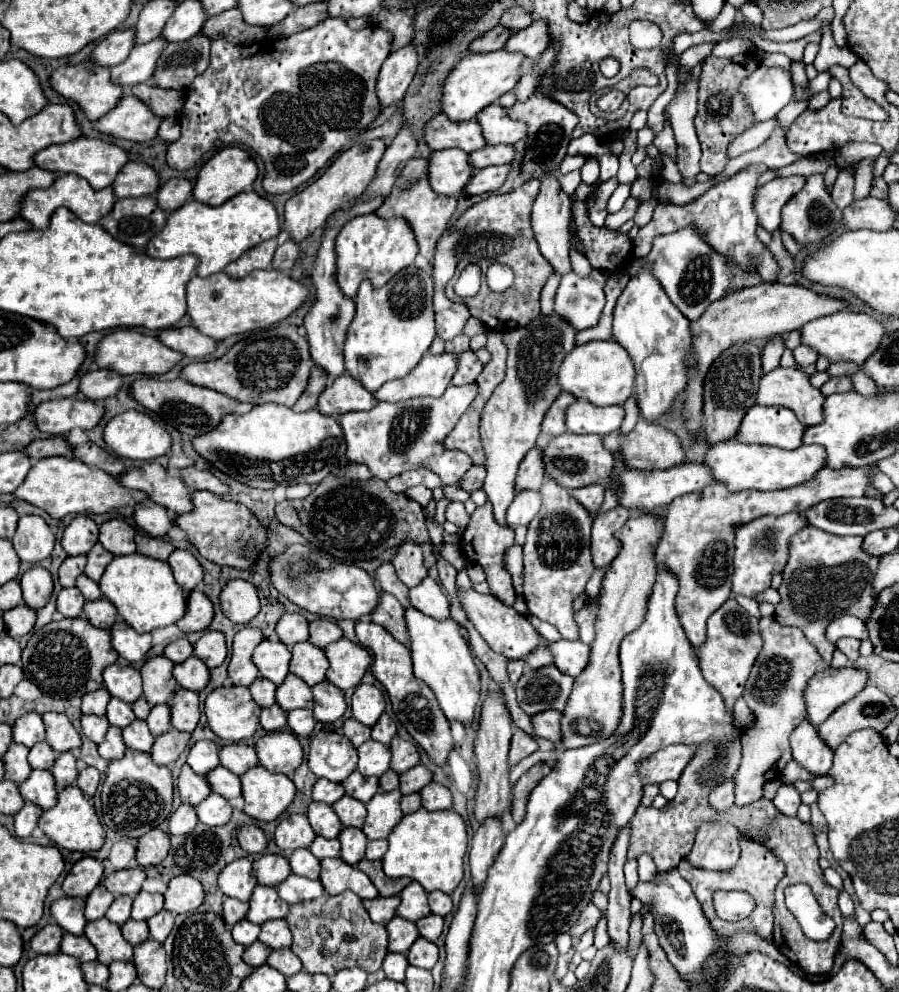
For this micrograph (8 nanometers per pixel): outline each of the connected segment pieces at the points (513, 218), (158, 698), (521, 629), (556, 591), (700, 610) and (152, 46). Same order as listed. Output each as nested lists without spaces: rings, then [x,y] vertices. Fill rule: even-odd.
[[[531,179],[509,193],[491,195],[489,199],[475,203],[451,227],[451,231],[461,233],[461,243],[457,245],[457,259],[459,259],[457,273],[465,265],[475,263],[483,269],[482,275],[485,275],[487,267],[495,261],[505,263],[515,271],[515,281],[513,281],[511,289],[507,289],[505,293],[493,293],[483,278],[481,289],[476,296],[461,299],[453,293],[453,281],[447,283],[447,297],[455,303],[465,303],[469,307],[469,311],[473,313],[473,317],[479,319],[481,323],[485,323],[485,327],[491,331],[505,333],[505,331],[515,329],[517,325],[519,327],[527,325],[535,315],[539,315],[539,293],[551,275],[551,267],[547,265],[547,259],[543,259],[543,255],[537,247],[537,241],[533,237],[531,223],[529,223],[531,207],[533,207],[537,193],[539,193],[539,181]]]
[[[151,657],[141,667],[143,677],[143,697],[149,705],[167,703],[175,693],[175,679],[173,679],[173,661],[167,657]]]
[[[457,587],[457,597],[459,603],[467,615],[467,619],[475,625],[475,629],[481,633],[481,637],[487,641],[487,645],[505,655],[507,659],[525,659],[537,645],[549,645],[549,641],[545,641],[541,635],[537,635],[537,631],[533,629],[533,625],[529,623],[529,619],[521,613],[517,613],[513,607],[505,607],[499,599],[493,599],[493,595],[481,595],[475,589],[459,589]]]
[[[545,481],[539,489],[543,505],[537,517],[527,527],[527,541],[523,545],[523,597],[529,613],[555,625],[563,639],[579,639],[577,625],[573,621],[573,599],[585,591],[585,583],[593,573],[593,561],[589,551],[591,523],[589,511],[585,511],[571,495],[569,489],[559,487],[553,481]]]
[[[823,467],[809,483],[801,483],[793,489],[783,491],[739,491],[731,493],[721,483],[711,483],[705,491],[693,495],[677,497],[665,519],[665,533],[657,547],[657,563],[665,565],[679,581],[679,591],[675,597],[675,609],[681,627],[685,629],[687,639],[693,647],[699,647],[705,641],[705,623],[713,611],[717,611],[731,595],[731,561],[733,561],[733,539],[735,529],[741,523],[763,515],[785,515],[785,513],[803,513],[809,507],[833,499],[833,497],[861,497],[865,487],[871,483],[869,467],[843,467],[831,471]]]
[[[153,39],[145,45],[133,47],[129,59],[119,63],[117,67],[111,67],[111,81],[121,87],[133,87],[137,83],[149,81],[163,49],[165,49],[163,39]]]

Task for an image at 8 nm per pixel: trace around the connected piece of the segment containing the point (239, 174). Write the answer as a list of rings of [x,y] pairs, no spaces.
[[[225,147],[201,165],[193,185],[193,199],[205,205],[221,205],[251,187],[257,165],[239,147]]]

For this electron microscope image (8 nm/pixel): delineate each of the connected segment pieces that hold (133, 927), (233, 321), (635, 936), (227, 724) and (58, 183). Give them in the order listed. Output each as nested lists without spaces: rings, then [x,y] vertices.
[[[129,919],[125,925],[121,925],[121,931],[123,931],[123,937],[125,937],[131,945],[139,945],[139,943],[143,943],[145,939],[149,939],[147,921]]]
[[[275,269],[253,271],[251,275],[247,275],[243,279],[233,279],[233,277],[225,275],[223,271],[221,271],[221,275],[211,275],[209,279],[201,279],[199,275],[195,275],[193,279],[189,279],[189,285],[185,289],[187,289],[187,313],[191,317],[193,327],[215,341],[225,339],[229,335],[253,331],[253,329],[269,329],[283,321],[285,317],[289,317],[297,307],[301,307],[309,295],[309,291],[303,283],[293,281],[289,277],[289,273],[281,273]]]
[[[637,913],[632,917],[631,925],[629,928],[629,949],[631,955],[635,957],[637,949],[641,945],[641,913]]]
[[[219,687],[205,699],[205,715],[211,731],[231,743],[255,735],[259,713],[261,707],[253,701],[247,687]]]
[[[63,173],[59,175],[53,185],[49,189],[31,189],[27,191],[23,197],[21,197],[21,209],[19,209],[19,215],[21,219],[29,221],[33,225],[33,229],[45,229],[49,225],[49,219],[51,219],[51,213],[57,209],[57,207],[67,207],[69,211],[73,211],[81,221],[85,223],[97,223],[103,215],[107,215],[111,211],[115,203],[115,197],[113,197],[113,189],[111,187],[105,187],[101,191],[95,191],[89,187],[89,183],[75,175],[75,173]]]

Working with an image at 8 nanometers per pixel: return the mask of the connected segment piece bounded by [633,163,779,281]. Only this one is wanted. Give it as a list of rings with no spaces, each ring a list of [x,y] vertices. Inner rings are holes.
[[[755,163],[755,165],[747,165],[745,169],[737,171],[731,179],[727,179],[725,183],[711,187],[705,195],[701,195],[699,199],[695,199],[689,205],[675,205],[675,203],[657,203],[651,221],[639,229],[635,241],[633,241],[633,253],[635,257],[647,257],[647,253],[651,251],[651,239],[655,235],[665,235],[665,233],[673,233],[679,227],[685,227],[689,223],[697,223],[697,227],[701,231],[705,231],[707,241],[713,243],[713,249],[719,253],[725,253],[729,259],[737,261],[743,271],[749,271],[751,265],[751,257],[759,257],[759,269],[757,273],[765,279],[765,281],[775,281],[777,279],[777,263],[773,259],[773,255],[769,253],[769,249],[757,239],[755,229],[757,229],[757,217],[753,211],[753,193],[757,189],[757,179],[761,173],[767,171],[767,165],[763,163]]]

